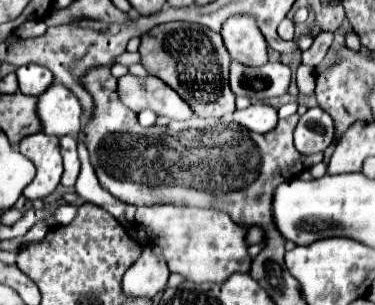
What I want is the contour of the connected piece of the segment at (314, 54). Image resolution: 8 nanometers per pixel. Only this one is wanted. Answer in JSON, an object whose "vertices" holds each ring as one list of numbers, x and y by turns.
{"vertices":[[321,32,314,38,312,46,302,52,302,63,310,65,310,67,320,65,328,53,333,40,334,34,332,32]]}

